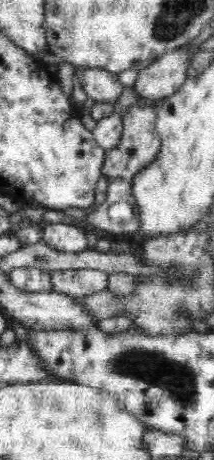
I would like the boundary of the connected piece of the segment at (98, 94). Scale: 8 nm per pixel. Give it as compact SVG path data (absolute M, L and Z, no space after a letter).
M76 69L76 79L79 80L86 94L96 103L117 104L119 95L123 93L123 85L118 75L101 69Z

